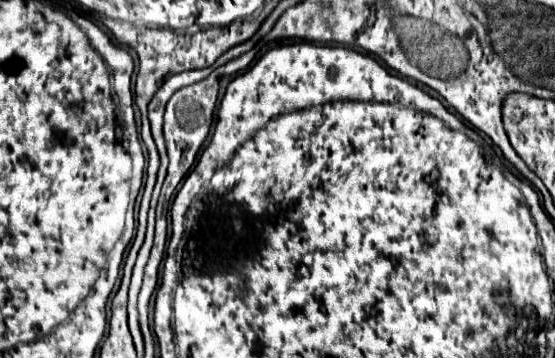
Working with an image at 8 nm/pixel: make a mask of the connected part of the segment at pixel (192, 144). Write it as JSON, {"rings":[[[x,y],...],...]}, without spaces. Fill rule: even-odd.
{"rings":[[[262,41],[257,43],[254,48],[233,60],[229,60],[227,64],[215,68],[205,80],[201,82],[195,82],[191,86],[185,86],[181,90],[177,90],[171,100],[167,102],[167,110],[165,110],[165,126],[163,126],[163,132],[165,132],[165,142],[167,142],[167,152],[169,152],[169,170],[167,170],[167,178],[163,182],[163,188],[161,188],[161,194],[159,196],[156,217],[157,226],[155,226],[155,236],[153,250],[151,250],[151,258],[149,258],[149,264],[145,268],[145,280],[143,280],[143,294],[149,292],[153,294],[155,288],[157,288],[157,272],[159,272],[159,264],[161,264],[161,258],[163,258],[163,250],[165,250],[165,238],[167,238],[167,206],[169,206],[169,200],[171,200],[171,194],[175,192],[177,184],[185,178],[185,174],[189,172],[189,168],[193,166],[195,162],[195,156],[199,152],[199,148],[203,146],[203,142],[207,140],[209,136],[209,128],[213,124],[213,112],[215,112],[215,104],[217,104],[217,94],[219,94],[219,78],[223,76],[231,76],[235,72],[241,72],[248,68],[255,59]]]}

